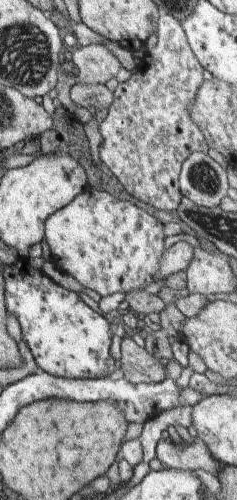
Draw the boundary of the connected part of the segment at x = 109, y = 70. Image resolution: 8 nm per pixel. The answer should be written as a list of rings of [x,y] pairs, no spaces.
[[[102,45],[78,46],[67,52],[74,62],[77,84],[106,84],[115,78],[122,63]]]

